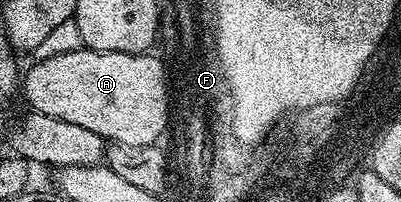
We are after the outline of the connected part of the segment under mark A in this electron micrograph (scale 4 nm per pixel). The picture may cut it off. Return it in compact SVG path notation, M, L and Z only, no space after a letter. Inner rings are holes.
M87 48L52 52L23 71L22 94L24 90L24 98L33 111L88 128L109 143L150 146L161 141L159 138L165 136L170 121L170 78L164 75L164 66L154 55L152 52L127 54Z

